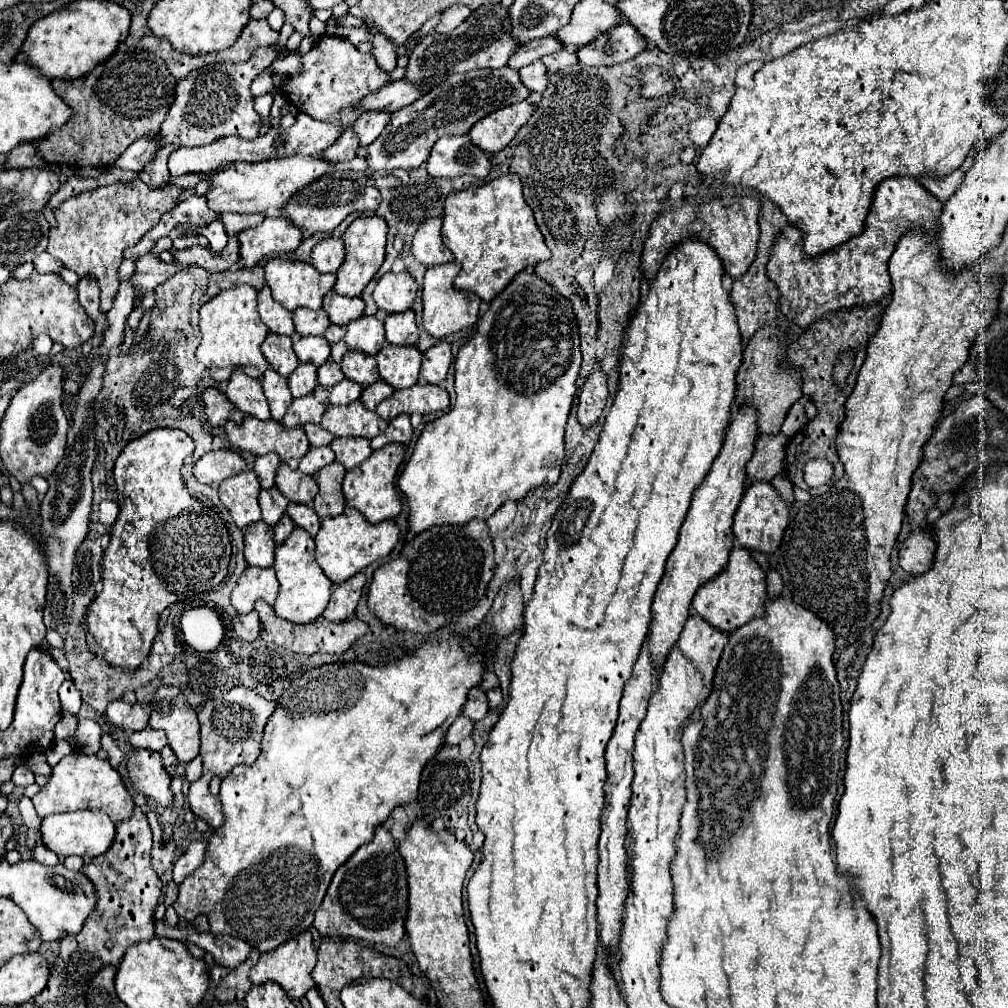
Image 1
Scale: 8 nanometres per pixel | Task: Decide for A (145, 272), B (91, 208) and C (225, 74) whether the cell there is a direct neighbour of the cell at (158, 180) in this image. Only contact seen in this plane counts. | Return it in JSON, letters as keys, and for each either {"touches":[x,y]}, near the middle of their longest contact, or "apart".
{"A":"apart","B":{"touches":[150,185]},"C":{"touches":[170,144]}}

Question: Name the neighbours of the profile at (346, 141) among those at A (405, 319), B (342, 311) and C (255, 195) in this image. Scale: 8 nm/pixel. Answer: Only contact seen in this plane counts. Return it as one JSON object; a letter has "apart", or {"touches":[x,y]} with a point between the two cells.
{"A":"apart","B":"apart","C":{"touches":[326,161]}}

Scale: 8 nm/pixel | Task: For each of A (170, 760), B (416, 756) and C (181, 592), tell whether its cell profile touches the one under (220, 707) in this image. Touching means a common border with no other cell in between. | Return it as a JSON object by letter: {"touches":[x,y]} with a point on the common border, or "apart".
{"A":"apart","B":{"touches":[259,744]},"C":"apart"}

